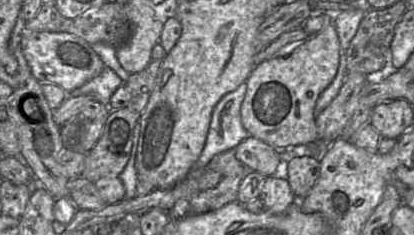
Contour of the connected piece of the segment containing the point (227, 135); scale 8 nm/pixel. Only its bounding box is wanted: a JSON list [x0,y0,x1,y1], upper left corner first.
[194,82,250,169]

